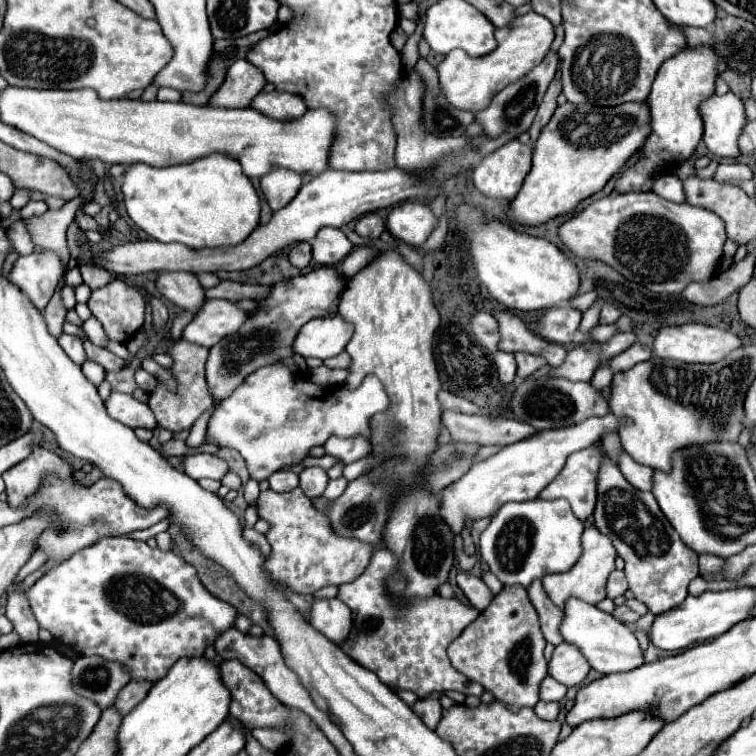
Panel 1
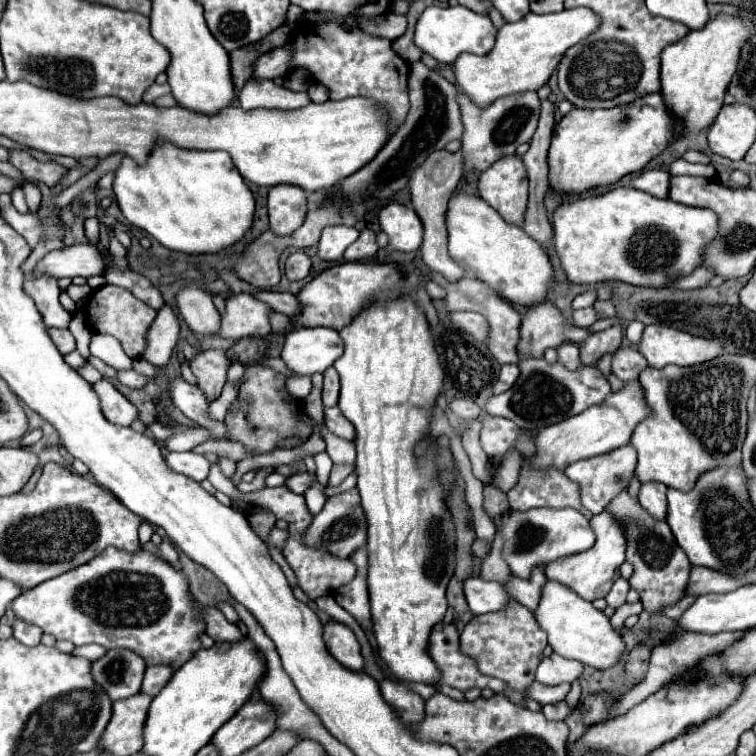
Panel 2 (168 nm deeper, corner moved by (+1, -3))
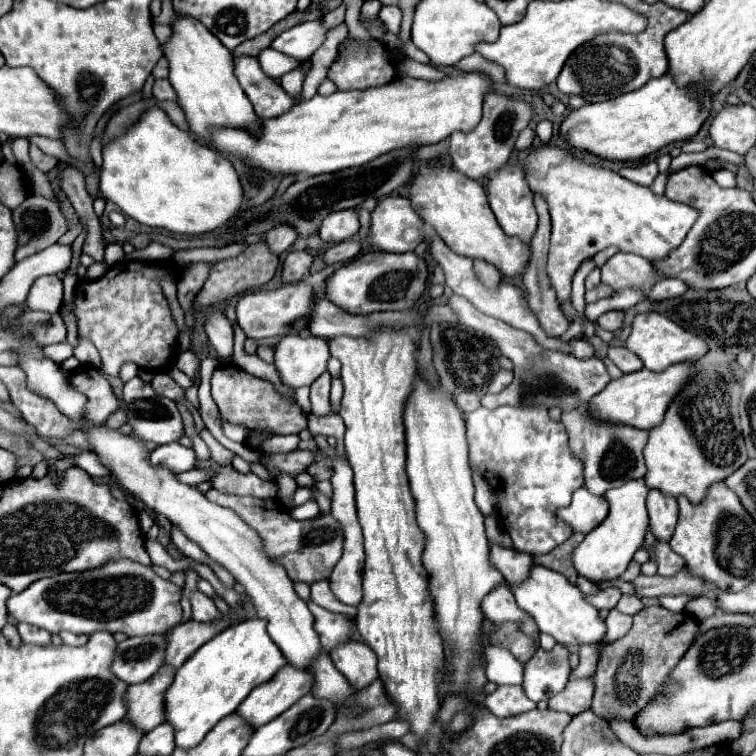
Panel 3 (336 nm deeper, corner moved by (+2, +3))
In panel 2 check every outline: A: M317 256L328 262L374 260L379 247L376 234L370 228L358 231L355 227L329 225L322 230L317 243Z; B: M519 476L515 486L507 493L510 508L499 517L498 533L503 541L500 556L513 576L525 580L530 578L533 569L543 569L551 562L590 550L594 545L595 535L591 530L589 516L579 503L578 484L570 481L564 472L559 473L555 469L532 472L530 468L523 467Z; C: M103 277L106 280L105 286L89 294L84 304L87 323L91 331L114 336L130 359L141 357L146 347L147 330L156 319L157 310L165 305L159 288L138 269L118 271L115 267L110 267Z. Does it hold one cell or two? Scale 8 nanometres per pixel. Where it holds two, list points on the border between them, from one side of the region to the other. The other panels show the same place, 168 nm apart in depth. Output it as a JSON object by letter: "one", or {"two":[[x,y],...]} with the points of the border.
{"A":{"two":[[360,231],[345,250],[342,256],[343,259]]},"B":{"two":[[510,507],[526,510],[538,506],[558,508],[569,506],[581,510]]},"C":{"two":[[106,283],[128,289],[136,297],[156,310]]}}

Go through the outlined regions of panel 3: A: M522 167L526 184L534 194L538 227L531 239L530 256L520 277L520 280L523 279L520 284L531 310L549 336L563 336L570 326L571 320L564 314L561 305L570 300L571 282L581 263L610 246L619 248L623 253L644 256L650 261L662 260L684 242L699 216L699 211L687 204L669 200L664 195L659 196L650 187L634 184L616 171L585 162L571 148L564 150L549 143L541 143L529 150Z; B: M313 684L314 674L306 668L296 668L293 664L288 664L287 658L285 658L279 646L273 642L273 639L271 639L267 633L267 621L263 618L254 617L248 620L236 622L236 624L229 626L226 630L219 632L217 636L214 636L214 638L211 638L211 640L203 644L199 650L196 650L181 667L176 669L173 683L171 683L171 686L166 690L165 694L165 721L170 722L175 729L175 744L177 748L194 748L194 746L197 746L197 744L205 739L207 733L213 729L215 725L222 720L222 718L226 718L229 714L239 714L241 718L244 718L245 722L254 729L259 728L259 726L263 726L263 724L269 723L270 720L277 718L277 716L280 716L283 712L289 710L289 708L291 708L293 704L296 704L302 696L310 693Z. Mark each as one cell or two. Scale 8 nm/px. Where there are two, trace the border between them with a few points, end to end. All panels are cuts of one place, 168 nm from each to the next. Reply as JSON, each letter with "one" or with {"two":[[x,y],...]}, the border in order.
{"A":{"two":[[534,195],[538,194],[547,205],[550,236],[546,274],[560,305]]},"B":{"two":[[287,664],[285,663],[264,683],[259,684],[240,703],[236,708],[236,712]]}}

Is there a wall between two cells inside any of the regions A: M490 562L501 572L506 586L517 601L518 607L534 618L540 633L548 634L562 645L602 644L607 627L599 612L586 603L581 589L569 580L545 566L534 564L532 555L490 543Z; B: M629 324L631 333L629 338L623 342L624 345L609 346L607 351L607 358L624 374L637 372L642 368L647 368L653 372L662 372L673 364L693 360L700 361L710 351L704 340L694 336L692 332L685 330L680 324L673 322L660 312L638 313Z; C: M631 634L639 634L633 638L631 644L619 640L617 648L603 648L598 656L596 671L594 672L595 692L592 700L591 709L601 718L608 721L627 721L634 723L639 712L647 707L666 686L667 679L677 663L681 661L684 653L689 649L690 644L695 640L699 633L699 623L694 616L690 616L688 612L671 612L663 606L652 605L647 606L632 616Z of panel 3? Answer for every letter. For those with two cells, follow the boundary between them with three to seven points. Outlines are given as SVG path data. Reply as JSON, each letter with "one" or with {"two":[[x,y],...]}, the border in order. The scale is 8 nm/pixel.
{"A":{"two":[[533,563],[521,581],[506,583]]},"B":{"two":[[623,347],[630,349],[644,367]]},"C":"one"}

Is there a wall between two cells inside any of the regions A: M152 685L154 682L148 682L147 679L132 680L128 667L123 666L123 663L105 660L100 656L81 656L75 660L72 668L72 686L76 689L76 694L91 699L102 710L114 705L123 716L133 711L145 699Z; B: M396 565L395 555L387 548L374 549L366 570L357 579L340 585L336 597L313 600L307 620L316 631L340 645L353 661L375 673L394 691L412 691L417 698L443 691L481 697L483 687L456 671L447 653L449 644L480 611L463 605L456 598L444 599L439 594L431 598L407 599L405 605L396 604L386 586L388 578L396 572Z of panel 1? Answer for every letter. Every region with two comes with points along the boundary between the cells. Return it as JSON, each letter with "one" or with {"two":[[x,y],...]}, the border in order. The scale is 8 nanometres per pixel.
{"A":{"two":[[132,680],[118,693],[114,704]]},"B":{"two":[[336,597],[349,609],[351,614],[350,631],[346,639],[339,644]]}}

